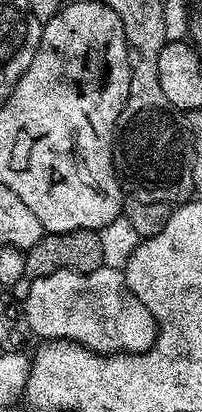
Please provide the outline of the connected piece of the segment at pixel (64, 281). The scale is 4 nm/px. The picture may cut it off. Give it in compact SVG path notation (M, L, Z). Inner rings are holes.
M101 267L92 272L57 270L53 274L36 276L30 281L27 297L22 297L23 313L29 322L31 336L49 340L73 340L100 354L142 354L155 344L156 326L153 314L129 290L127 277L120 269Z

